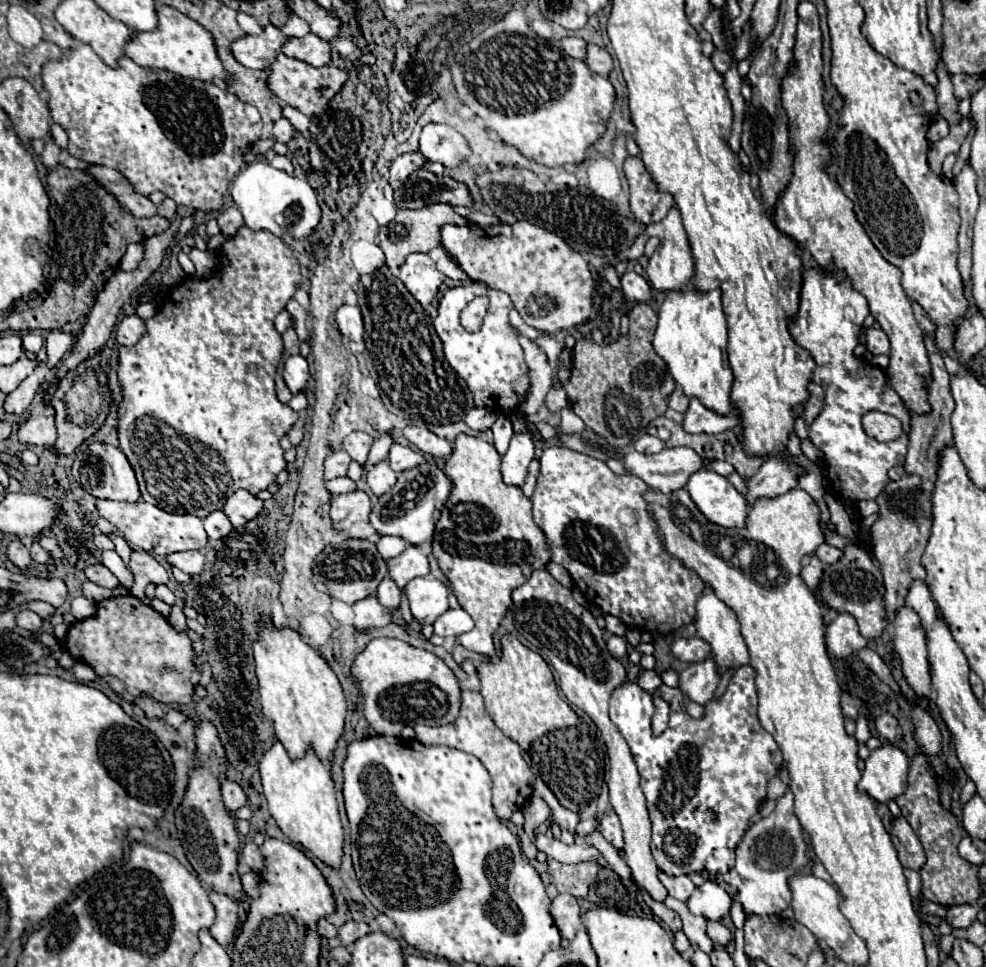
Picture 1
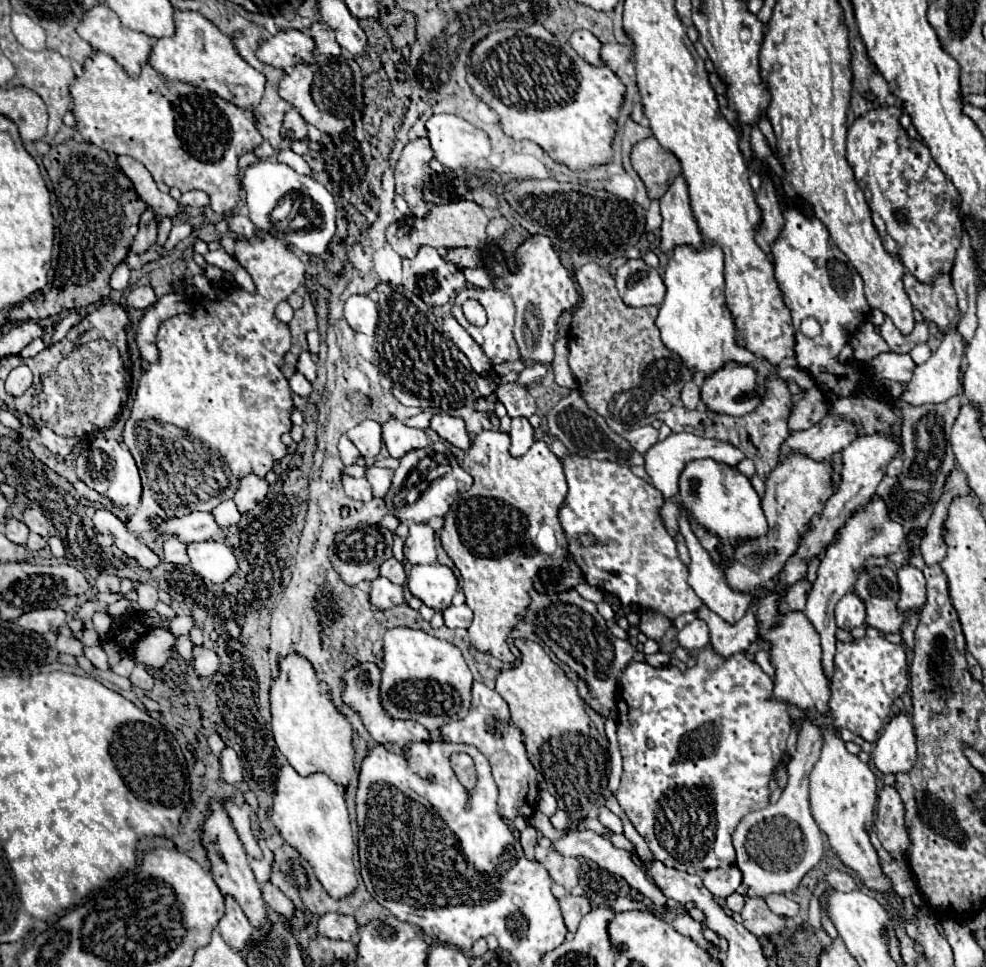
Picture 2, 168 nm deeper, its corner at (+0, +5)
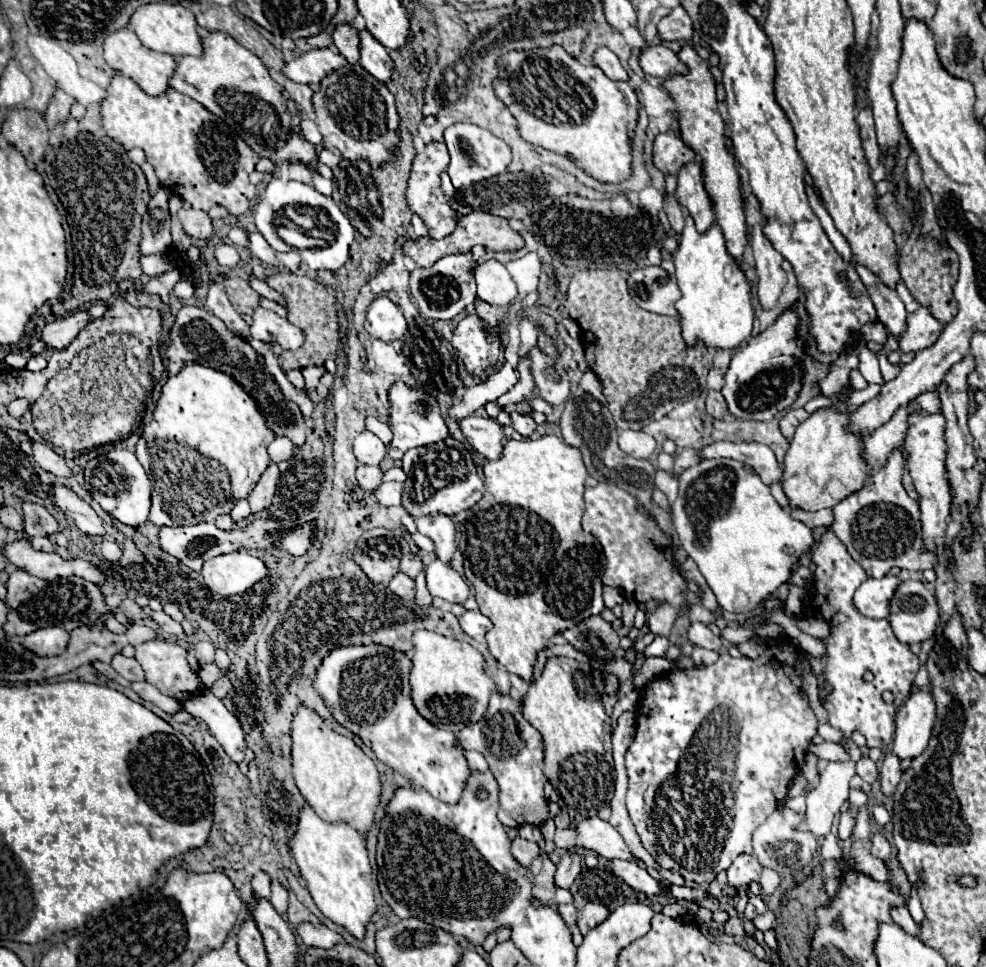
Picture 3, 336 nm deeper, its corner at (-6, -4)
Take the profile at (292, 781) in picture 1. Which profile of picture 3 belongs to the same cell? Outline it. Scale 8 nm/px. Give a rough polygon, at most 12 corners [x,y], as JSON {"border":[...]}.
{"border":[[305,804],[291,852],[317,908],[355,938],[375,914],[363,836]]}

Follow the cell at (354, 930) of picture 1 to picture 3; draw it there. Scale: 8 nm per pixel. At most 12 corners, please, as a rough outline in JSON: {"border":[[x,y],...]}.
{"border":[[299,924],[305,946],[333,948],[343,942],[341,934],[325,924]]}

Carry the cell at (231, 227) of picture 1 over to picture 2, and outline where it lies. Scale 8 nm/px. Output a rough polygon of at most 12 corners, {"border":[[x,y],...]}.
{"border":[[247,215],[227,217],[231,231],[241,239],[253,239],[255,225]]}

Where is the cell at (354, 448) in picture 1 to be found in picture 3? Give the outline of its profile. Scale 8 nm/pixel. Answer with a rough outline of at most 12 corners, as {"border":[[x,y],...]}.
{"border":[[367,418],[367,430],[381,438],[383,444],[391,442],[387,424]]}

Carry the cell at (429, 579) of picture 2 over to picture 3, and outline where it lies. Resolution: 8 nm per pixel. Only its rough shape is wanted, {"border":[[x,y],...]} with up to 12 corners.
{"border":[[433,560],[427,588],[433,598],[461,604],[469,584],[449,566]]}

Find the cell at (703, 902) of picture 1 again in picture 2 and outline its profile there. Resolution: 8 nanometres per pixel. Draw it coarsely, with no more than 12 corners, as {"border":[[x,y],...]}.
{"border":[[737,865],[703,873],[705,887],[717,899],[725,899],[741,885]]}

